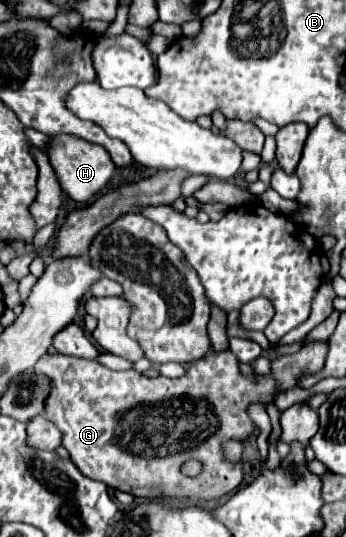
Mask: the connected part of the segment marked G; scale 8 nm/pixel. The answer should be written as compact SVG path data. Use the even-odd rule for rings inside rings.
M309 342L294 354L272 360L272 381L270 375L256 375L254 382L239 372L233 352L209 352L199 362L191 362L185 376L177 380L163 376L145 378L135 370L113 372L95 360L59 352L45 354L33 372L49 378L51 392L45 400L43 416L39 414L27 422L27 444L37 450L55 450L63 444L83 474L137 498L175 502L215 500L235 490L243 480L241 464L227 464L221 444L229 438L247 440L251 436L251 420L247 420L245 412L248 404L265 406L274 401L277 391L297 386L296 380L292 381L295 369L319 372L325 358L327 342ZM189 458L203 462L203 472L197 478L187 478L179 472L181 464Z

